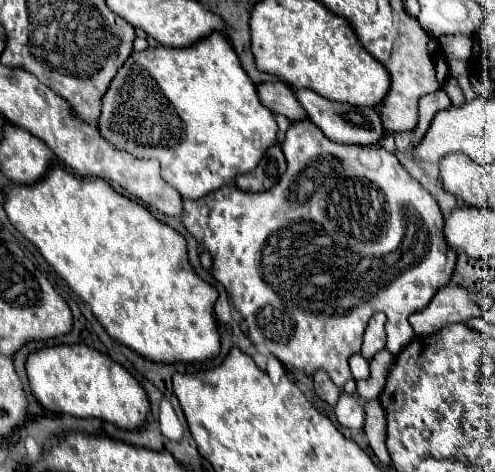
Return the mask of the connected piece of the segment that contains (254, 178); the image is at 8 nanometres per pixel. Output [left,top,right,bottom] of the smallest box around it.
[236,143,286,193]

